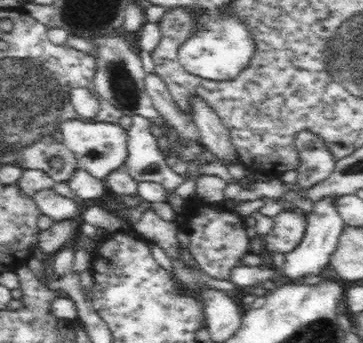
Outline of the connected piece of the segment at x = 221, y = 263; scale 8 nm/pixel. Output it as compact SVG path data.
M194 194L194 199L193 200L187 200L184 201L184 212L180 212L180 214L176 214L183 216L184 220L180 220L180 224L179 225L176 222L176 225L178 225L179 227L184 228L185 231L188 232L188 247L187 250L189 251L189 256L191 256L191 260L195 260L195 264L197 264L197 266L199 266L200 269L206 271L206 273L208 273L210 276L215 276L218 279L222 279L222 280L232 280L232 268L240 268L241 264L244 264L244 256L248 256L248 252L252 252L253 250L256 249L256 246L254 246L252 244L252 239L253 239L253 235L248 234L247 228L245 227L246 225L244 224L244 218L240 218L240 216L236 216L236 212L233 212L233 209L229 210L228 208L224 207L224 204L221 203L216 203L216 202L204 202L204 200L200 200L199 198L197 198L197 196L195 196Z

